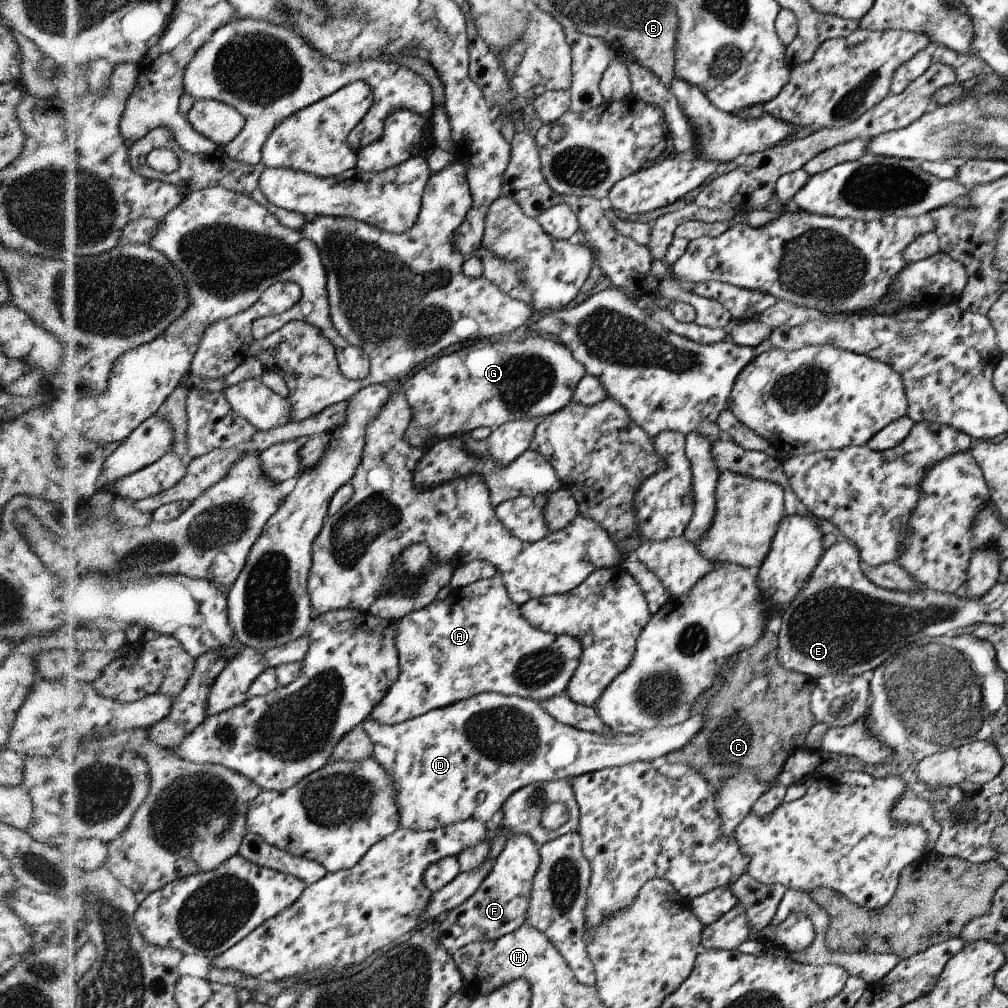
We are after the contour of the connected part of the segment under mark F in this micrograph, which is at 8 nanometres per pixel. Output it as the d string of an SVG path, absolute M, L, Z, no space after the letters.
M507 834L504 848L497 857L493 858L492 868L479 884L477 891L466 902L447 913L445 920L439 924L440 946L449 954L454 954L469 943L496 940L524 925L524 921L528 918L528 906L531 904L532 881L539 865L539 847L531 836Z

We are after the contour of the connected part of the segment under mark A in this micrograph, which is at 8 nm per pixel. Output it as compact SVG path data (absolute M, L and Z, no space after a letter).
M498 574L489 579L481 579L473 582L472 585L465 586L464 589L450 591L449 595L439 601L435 598L428 606L425 606L419 611L411 612L396 622L396 650L399 652L400 675L387 691L385 698L371 711L368 715L368 720L379 723L381 725L395 725L404 721L409 721L414 717L420 717L431 710L436 710L448 705L453 705L455 702L473 697L480 693L498 693L501 695L516 695L525 699L534 699L535 701L543 701L552 697L557 697L564 693L579 665L580 655L583 653L580 643L577 638L572 638L568 635L555 635L545 633L531 626L520 614L520 608L512 602L511 596L508 595L507 588L504 586L503 580Z

